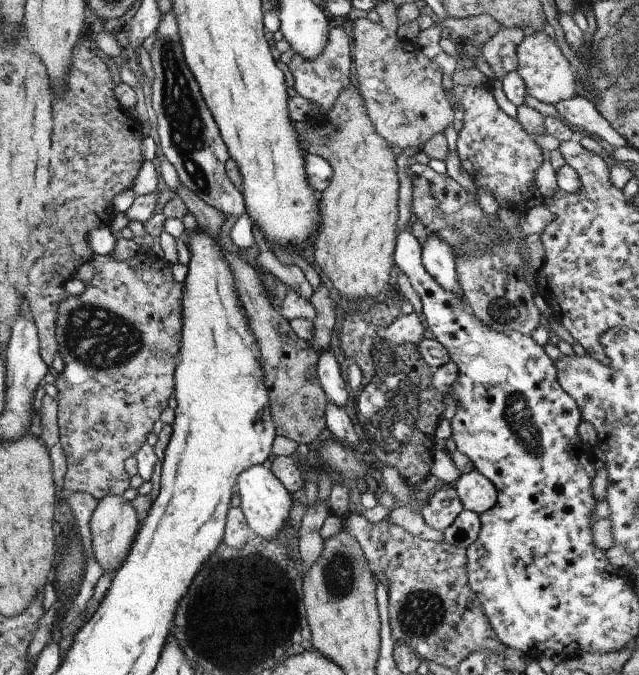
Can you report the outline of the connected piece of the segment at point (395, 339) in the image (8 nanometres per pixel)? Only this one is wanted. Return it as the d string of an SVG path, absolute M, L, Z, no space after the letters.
M395 312L396 320L390 326L378 330L378 336L386 343L396 344L414 344L418 345L424 339L423 321L420 320L416 312L412 314L402 314Z

